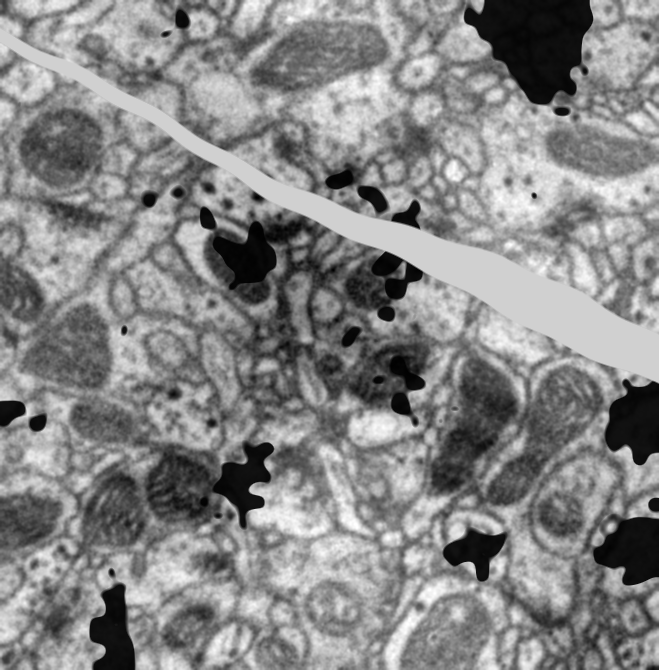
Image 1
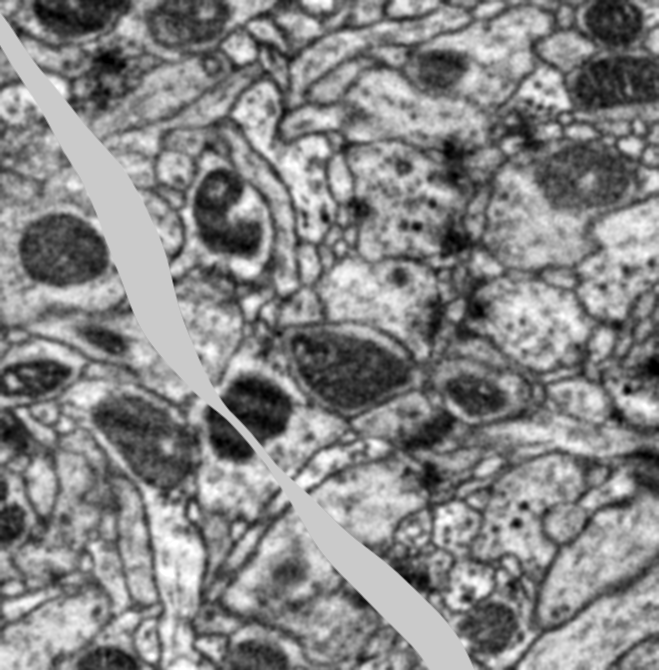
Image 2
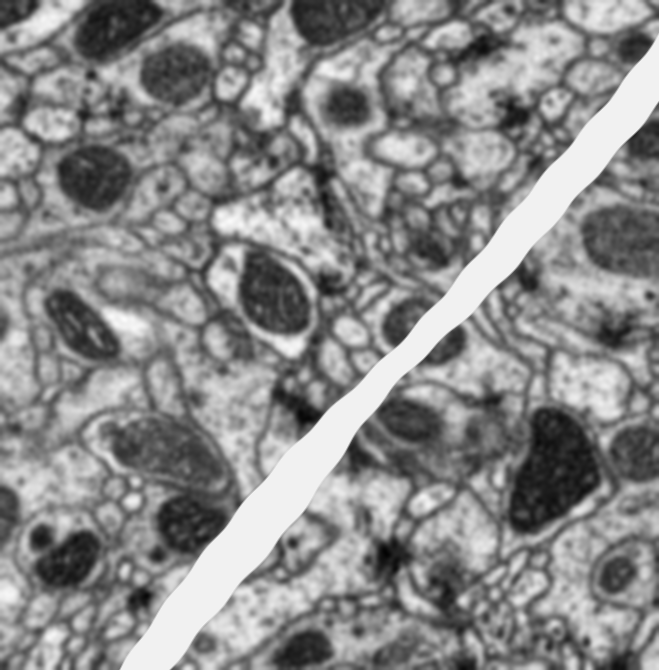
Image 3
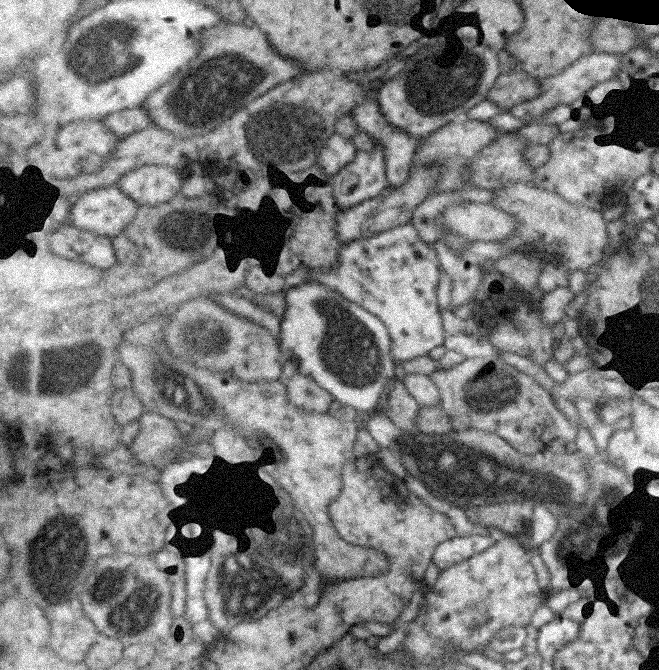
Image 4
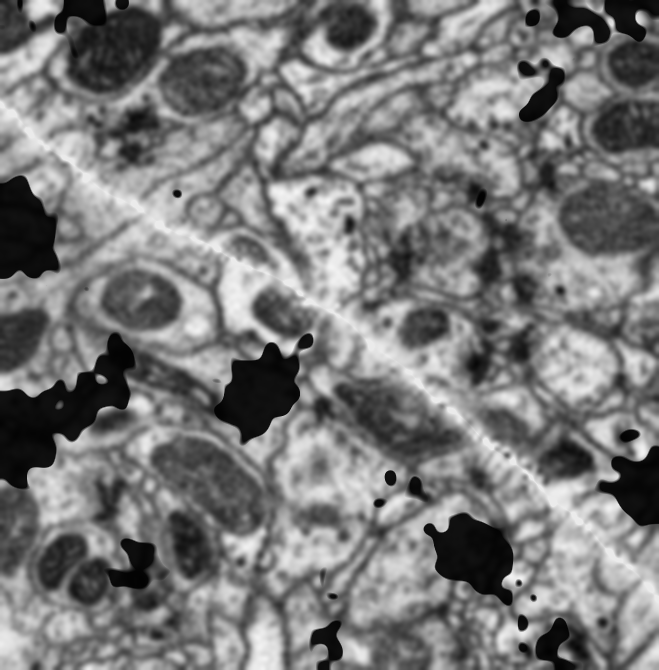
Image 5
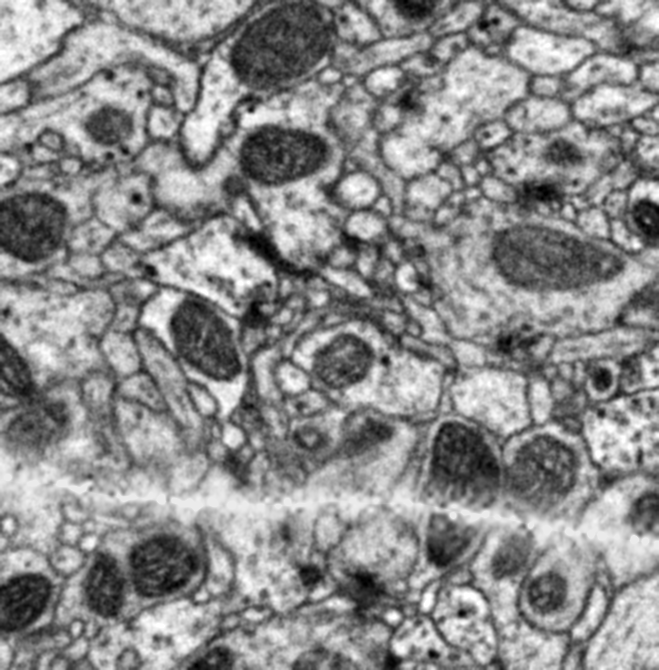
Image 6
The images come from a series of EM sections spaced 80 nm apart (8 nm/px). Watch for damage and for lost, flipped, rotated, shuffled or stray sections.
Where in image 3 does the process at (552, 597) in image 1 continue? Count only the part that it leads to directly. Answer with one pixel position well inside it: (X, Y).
(650, 464)

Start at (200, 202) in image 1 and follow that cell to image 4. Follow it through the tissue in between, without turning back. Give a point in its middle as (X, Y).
(395, 276)

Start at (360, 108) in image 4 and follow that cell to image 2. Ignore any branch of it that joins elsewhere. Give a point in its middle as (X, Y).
(300, 30)

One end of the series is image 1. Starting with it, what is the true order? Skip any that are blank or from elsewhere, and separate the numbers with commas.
1, 6, 3, 4, 5, 2

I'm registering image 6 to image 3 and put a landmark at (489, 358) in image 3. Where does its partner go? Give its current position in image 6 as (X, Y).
(399, 377)

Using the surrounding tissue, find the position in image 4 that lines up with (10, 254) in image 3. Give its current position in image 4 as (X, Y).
(95, 300)

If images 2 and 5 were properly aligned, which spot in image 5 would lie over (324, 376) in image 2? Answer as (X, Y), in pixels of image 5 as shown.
(385, 430)

